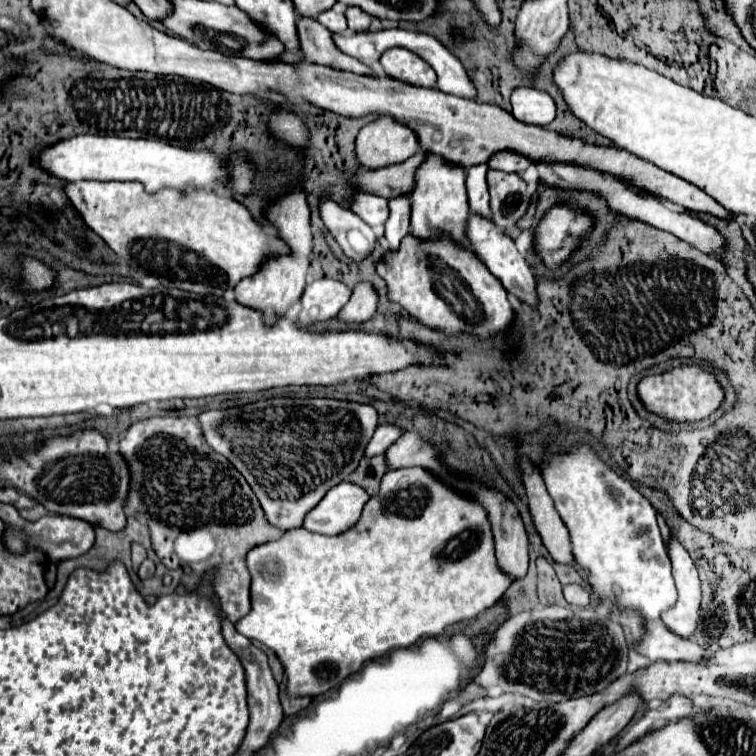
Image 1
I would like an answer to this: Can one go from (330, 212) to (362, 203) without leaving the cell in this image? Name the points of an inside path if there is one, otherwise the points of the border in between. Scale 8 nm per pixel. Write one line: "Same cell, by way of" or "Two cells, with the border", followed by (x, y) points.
Two cells, with the border (350, 209), (353, 212), (355, 212), (355, 214), (359, 216), (359, 218), (362, 218), (369, 226), (372, 226), (375, 229)

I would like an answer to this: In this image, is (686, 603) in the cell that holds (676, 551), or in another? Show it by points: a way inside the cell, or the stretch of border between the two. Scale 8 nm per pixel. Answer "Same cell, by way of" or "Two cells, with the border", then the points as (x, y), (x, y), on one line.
Same cell, by way of (688, 577)

